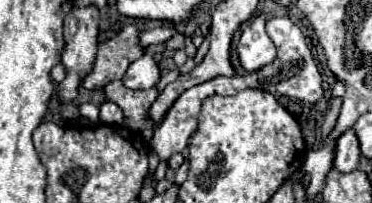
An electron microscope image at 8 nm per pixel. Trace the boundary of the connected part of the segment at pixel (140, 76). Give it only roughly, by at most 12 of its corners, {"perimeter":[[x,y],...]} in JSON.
{"perimeter":[[185,37],[145,49],[129,65],[123,83],[129,89],[151,89],[159,83],[157,52],[185,47]]}

